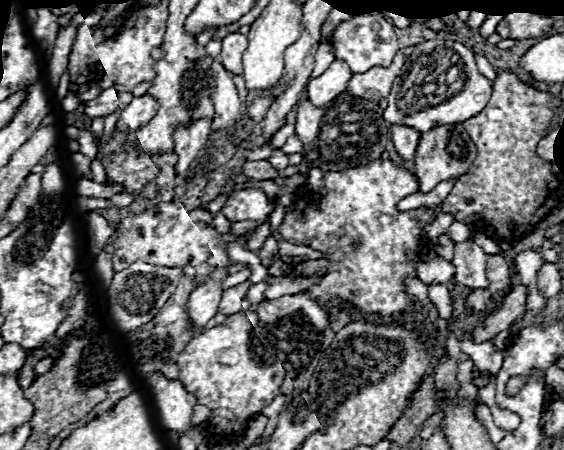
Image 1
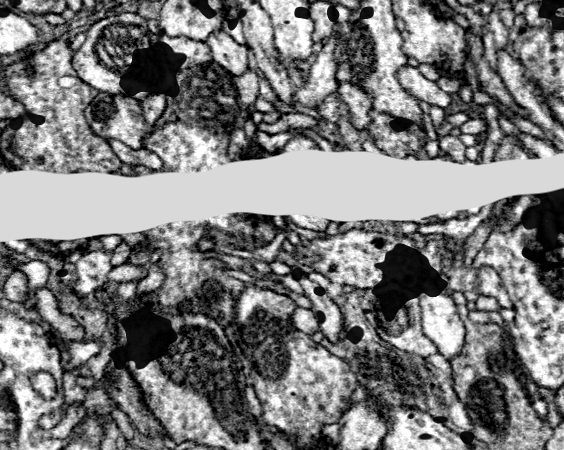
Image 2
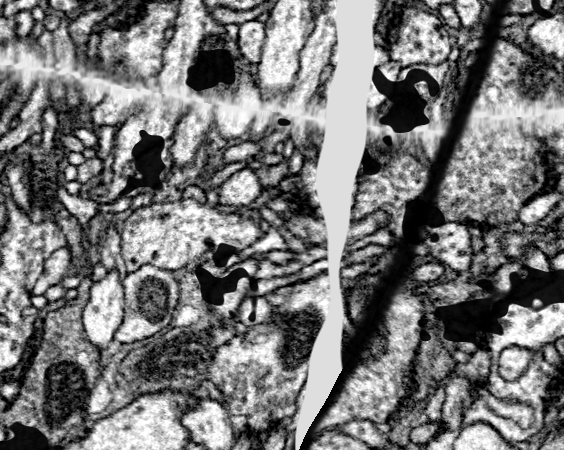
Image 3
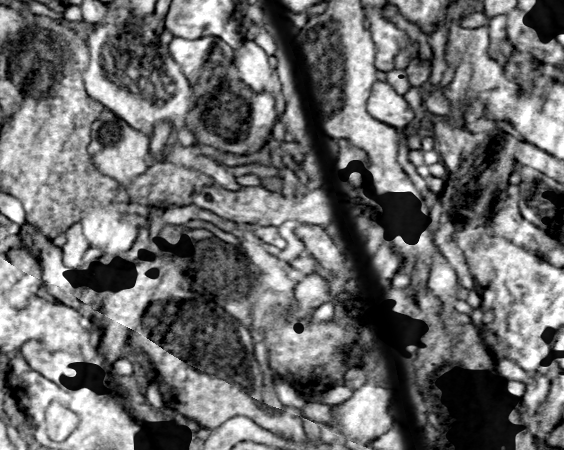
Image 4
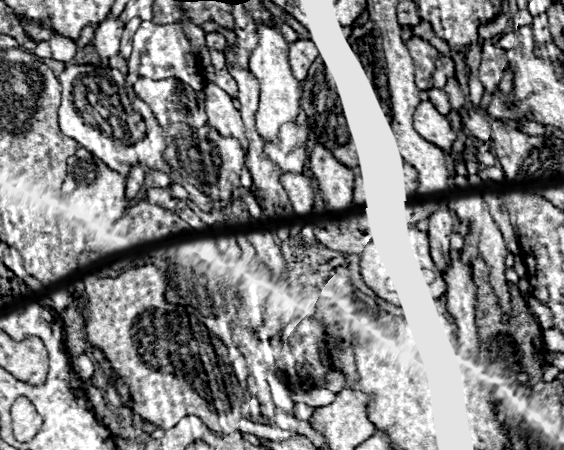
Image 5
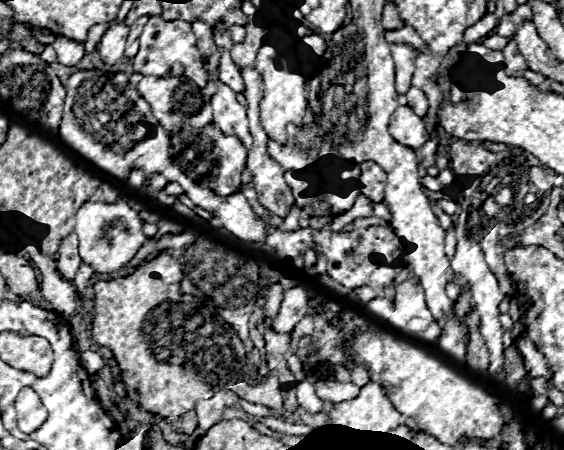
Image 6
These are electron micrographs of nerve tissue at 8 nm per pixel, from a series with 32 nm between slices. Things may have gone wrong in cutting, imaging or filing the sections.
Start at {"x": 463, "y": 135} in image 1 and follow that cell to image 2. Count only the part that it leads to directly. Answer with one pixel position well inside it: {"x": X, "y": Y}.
{"x": 115, "y": 117}

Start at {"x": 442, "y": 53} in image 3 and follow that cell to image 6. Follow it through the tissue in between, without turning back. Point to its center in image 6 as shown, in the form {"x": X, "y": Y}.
{"x": 168, "y": 49}

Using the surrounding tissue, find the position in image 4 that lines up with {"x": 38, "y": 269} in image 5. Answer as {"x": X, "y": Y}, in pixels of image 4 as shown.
{"x": 38, "y": 217}

